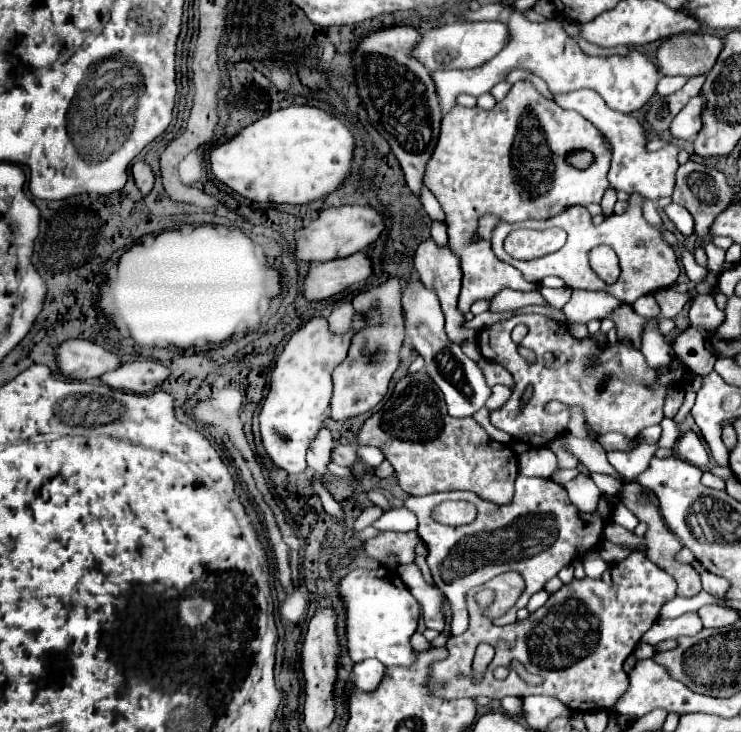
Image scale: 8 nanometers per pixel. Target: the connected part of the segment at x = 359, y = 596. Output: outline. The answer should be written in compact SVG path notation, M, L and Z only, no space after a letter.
M385 567L375 571L355 569L339 581L339 591L347 607L349 657L355 663L375 657L387 667L411 667L417 661L411 635L419 623L419 603L395 571Z

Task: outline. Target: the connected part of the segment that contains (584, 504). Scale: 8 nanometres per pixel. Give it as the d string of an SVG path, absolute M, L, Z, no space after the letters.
M579 473L575 479L565 483L565 489L569 493L571 503L577 505L583 513L593 513L597 509L601 491L587 473Z

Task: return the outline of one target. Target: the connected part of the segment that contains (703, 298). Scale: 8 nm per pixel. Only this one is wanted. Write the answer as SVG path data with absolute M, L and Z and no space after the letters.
M699 295L691 303L689 319L691 319L691 325L699 329L703 335L711 335L725 321L725 313L717 309L713 295Z

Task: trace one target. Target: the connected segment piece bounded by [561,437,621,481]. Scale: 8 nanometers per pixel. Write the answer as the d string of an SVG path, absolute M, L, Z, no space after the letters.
M563 437L564 447L571 451L578 461L581 461L589 471L613 475L621 481L621 475L613 469L613 465L605 457L605 449L595 439L575 439L575 437Z

